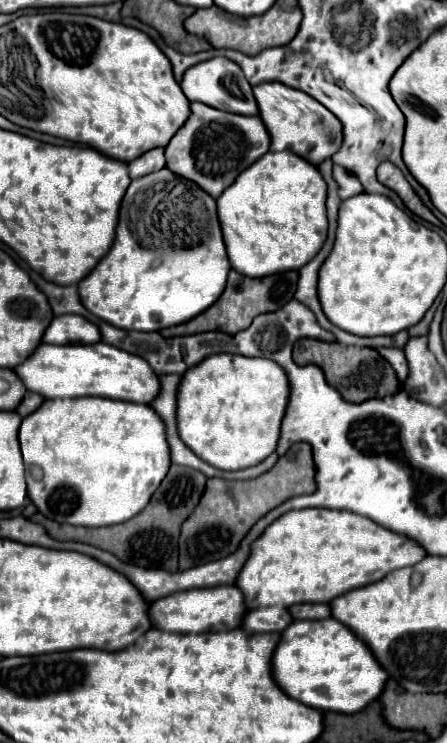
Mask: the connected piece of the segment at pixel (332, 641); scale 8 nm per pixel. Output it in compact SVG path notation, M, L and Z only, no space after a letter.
M335 618L329 620L301 620L293 622L285 632L281 632L281 640L273 652L273 678L287 696L299 700L317 710L331 710L341 714L353 714L363 710L371 700L375 700L387 680L385 670L377 664L371 650L341 622Z

